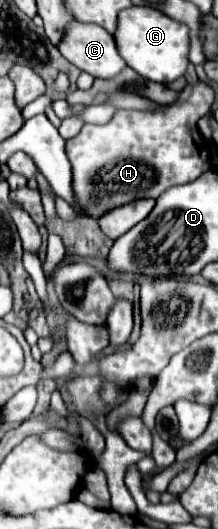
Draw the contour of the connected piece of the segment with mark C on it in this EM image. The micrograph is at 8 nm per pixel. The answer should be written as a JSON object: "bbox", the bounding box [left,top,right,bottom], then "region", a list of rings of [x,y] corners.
{"bbox":[59,21,127,79],"region":[[[77,21],[77,25],[69,25],[69,33],[65,35],[65,41],[61,41],[59,51],[75,67],[79,67],[81,71],[85,71],[93,77],[99,77],[99,79],[113,79],[127,67],[127,63],[121,59],[119,51],[117,51],[115,37],[109,35],[99,25],[81,25],[79,21]]]}

